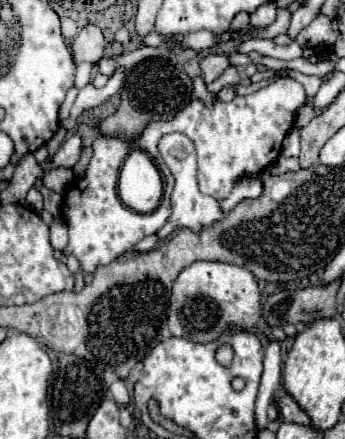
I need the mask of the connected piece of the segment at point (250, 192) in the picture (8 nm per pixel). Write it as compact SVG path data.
M242 177L234 184L227 200L219 202L220 207L223 212L228 213L242 200L258 198L262 192L263 186L259 180Z

